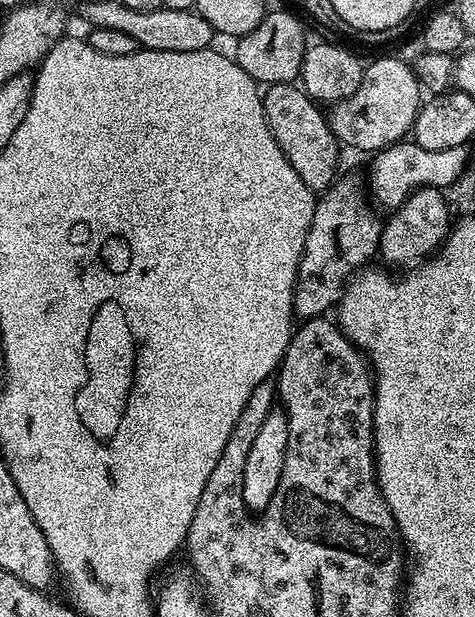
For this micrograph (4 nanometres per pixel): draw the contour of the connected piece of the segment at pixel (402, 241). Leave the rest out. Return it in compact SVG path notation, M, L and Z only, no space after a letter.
M419 188L411 192L391 213L389 220L383 221L380 230L379 259L384 259L385 265L396 270L407 270L423 264L443 245L444 239L452 230L454 215L448 209L448 200L439 188Z

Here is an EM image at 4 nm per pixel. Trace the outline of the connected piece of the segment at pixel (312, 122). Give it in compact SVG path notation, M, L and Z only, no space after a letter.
M299 83L269 84L263 89L264 113L266 122L290 166L294 166L294 174L306 182L311 192L321 193L332 187L337 179L336 167L340 164L342 145L330 130L328 117L315 99L304 91Z

